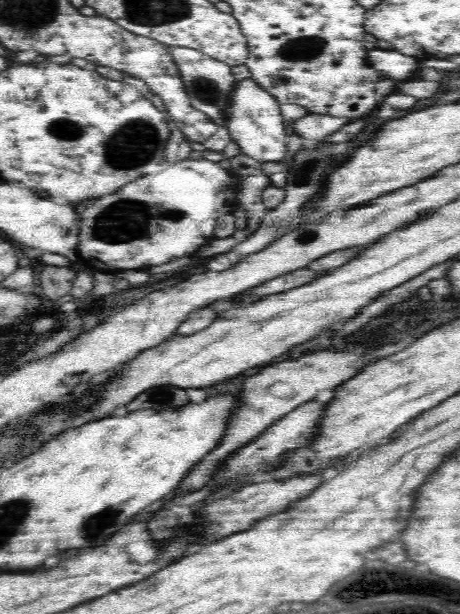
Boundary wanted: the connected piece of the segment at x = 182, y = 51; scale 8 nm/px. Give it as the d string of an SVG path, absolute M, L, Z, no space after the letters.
M170 47L173 62L179 69L180 77L183 79L189 102L193 108L205 113L214 123L226 126L226 108L230 105L232 88L237 84L233 76L232 68L220 60L211 58L198 50L185 47Z

